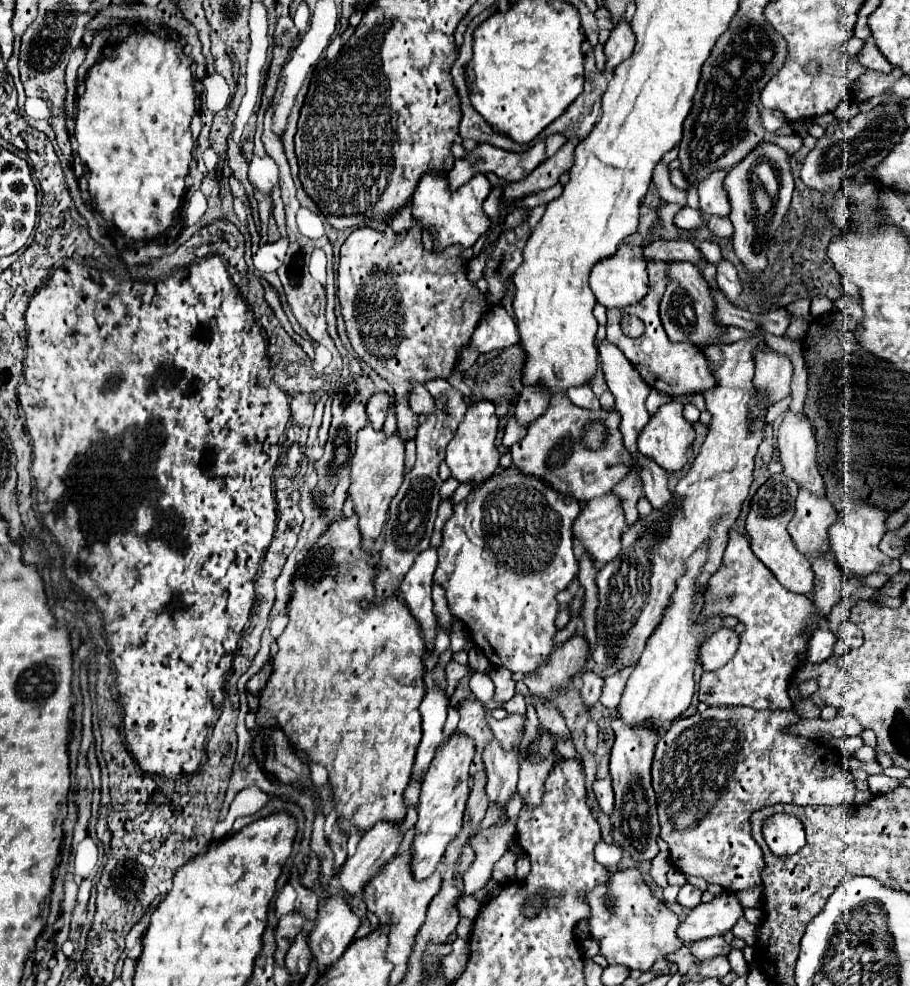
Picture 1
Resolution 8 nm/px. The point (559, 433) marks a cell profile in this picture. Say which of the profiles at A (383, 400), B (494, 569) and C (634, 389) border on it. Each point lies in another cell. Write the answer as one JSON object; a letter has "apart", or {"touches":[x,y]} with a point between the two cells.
{"A":"apart","B":{"touches":[546,483]},"C":{"touches":[622,435]}}

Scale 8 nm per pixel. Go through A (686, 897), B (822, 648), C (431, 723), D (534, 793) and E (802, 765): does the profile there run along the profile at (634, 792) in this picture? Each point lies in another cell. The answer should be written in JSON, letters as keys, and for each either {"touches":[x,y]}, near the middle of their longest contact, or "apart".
{"A":"apart","B":"apart","C":"apart","D":"apart","E":{"touches":[653,787]}}

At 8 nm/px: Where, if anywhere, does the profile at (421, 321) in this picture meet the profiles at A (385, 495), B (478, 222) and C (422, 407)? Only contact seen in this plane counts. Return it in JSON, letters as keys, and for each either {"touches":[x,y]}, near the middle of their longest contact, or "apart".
{"A":{"touches":[400,435]},"B":{"touches":[423,243]},"C":{"touches":[409,395]}}

